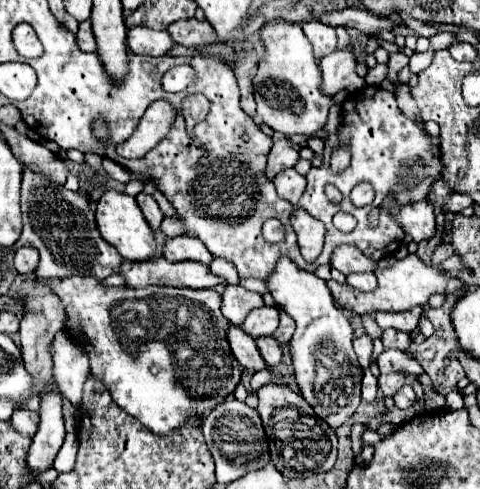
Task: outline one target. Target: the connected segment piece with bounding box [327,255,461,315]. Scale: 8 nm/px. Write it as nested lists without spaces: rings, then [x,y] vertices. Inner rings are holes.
[[[391,255],[391,257],[381,257],[377,261],[379,261],[379,273],[375,273],[377,289],[371,291],[371,293],[351,289],[349,285],[339,285],[333,279],[327,281],[327,287],[331,289],[333,299],[341,307],[351,309],[357,315],[365,315],[365,313],[371,313],[371,311],[395,311],[395,313],[399,313],[399,311],[407,311],[415,305],[425,305],[427,299],[433,293],[445,293],[447,295],[447,293],[453,293],[455,289],[461,287],[459,279],[447,277],[435,265],[425,265],[417,255],[407,255],[405,259],[395,259]]]

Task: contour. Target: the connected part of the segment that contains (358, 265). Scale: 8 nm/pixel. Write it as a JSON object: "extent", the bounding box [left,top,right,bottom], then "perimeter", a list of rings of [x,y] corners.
{"extent":[331,245,375,275],"perimeter":[[[341,245],[339,249],[335,249],[335,253],[331,255],[331,267],[335,265],[337,271],[341,271],[343,275],[349,273],[363,273],[375,271],[375,261],[365,257],[359,249],[355,249],[353,245]]]}

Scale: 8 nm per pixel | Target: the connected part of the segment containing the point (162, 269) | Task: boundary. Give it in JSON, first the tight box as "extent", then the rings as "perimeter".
{"extent":[121,257,225,289],"perimeter":[[[153,257],[151,261],[139,261],[139,265],[125,261],[121,267],[121,275],[125,275],[127,287],[147,287],[147,285],[171,285],[171,287],[187,287],[187,289],[213,289],[219,283],[225,283],[221,277],[213,275],[207,265],[199,265],[199,261],[177,261],[171,263],[165,257]]]}

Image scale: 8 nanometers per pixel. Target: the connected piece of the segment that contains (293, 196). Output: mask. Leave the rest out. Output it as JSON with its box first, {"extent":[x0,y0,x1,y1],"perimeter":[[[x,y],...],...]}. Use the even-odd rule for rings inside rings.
{"extent":[273,169,305,203],"perimeter":[[[285,169],[283,173],[279,173],[273,179],[273,183],[277,187],[279,197],[283,197],[291,203],[297,203],[299,197],[303,195],[303,191],[305,191],[305,177],[299,175],[295,169]]]}

